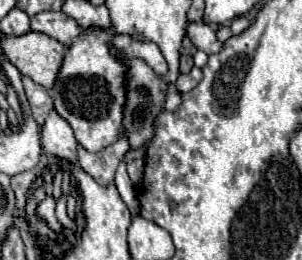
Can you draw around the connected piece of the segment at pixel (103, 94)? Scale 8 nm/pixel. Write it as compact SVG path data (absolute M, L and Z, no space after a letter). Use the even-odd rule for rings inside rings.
M99 26L85 28L63 56L55 86L51 90L53 106L57 114L73 128L77 142L89 152L99 152L109 144L115 144L123 134L123 108L127 102L125 60L133 58L147 62L157 76L167 74L167 62L155 42L137 40L129 34L113 34ZM111 46L117 48L117 52L111 52Z

